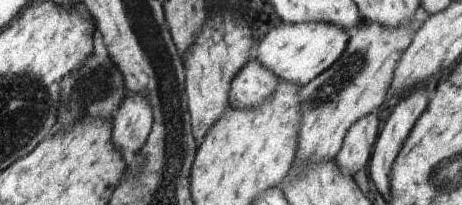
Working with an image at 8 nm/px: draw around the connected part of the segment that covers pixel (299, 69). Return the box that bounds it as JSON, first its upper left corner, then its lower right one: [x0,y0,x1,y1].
[252,22,352,86]

